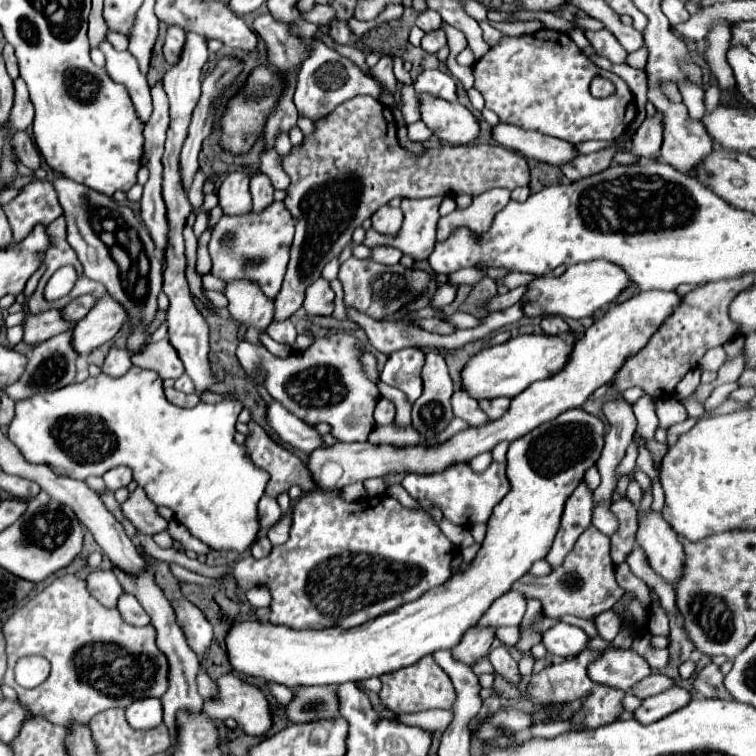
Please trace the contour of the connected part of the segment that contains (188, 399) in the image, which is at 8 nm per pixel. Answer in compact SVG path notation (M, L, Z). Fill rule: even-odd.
M165 389L165 397L169 403L179 405L179 407L195 407L201 401L199 395L185 395L185 393L179 393L175 389Z

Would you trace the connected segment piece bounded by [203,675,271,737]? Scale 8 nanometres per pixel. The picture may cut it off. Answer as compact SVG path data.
M223 675L219 679L219 693L215 699L205 703L203 713L213 721L231 717L241 725L241 729L245 729L245 733L255 737L263 735L271 727L265 695L235 675Z

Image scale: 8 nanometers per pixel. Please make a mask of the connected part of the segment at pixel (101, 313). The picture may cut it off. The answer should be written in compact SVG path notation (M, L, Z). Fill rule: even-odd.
M101 297L95 307L73 327L71 347L77 355L89 355L99 345L107 343L119 327L125 323L125 311L121 311L115 299Z

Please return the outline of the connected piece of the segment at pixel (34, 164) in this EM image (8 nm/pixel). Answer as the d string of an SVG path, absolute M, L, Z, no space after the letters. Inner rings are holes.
M17 133L17 137L13 139L13 151L17 155L17 159L29 167L31 171L39 169L41 167L41 157L37 153L37 149L33 147L33 141L29 139L27 133Z

